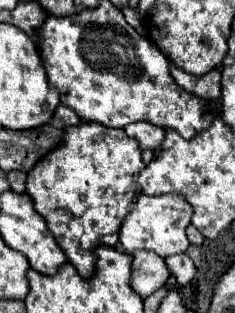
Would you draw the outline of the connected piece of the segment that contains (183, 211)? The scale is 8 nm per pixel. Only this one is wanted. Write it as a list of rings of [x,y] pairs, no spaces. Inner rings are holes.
[[[140,193],[134,203],[134,209],[128,213],[128,217],[122,223],[120,245],[128,253],[138,251],[138,249],[148,249],[148,251],[158,253],[160,257],[184,253],[190,245],[186,237],[186,227],[190,223],[190,217],[192,217],[192,207],[178,193],[166,193],[158,197]],[[176,199],[180,199],[180,203]]]

